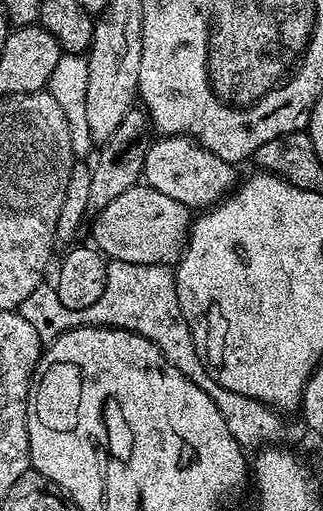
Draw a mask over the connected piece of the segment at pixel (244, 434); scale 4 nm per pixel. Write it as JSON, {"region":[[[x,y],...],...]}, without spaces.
{"region":[[[110,261],[106,266],[104,295],[100,295],[100,299],[96,299],[96,303],[92,303],[92,307],[83,309],[64,307],[60,303],[57,288],[53,284],[43,283],[36,287],[36,291],[32,291],[32,295],[28,295],[28,299],[24,299],[24,303],[18,305],[16,312],[24,319],[28,319],[28,323],[32,323],[32,328],[43,343],[55,341],[61,333],[66,333],[69,329],[79,329],[81,325],[109,325],[112,329],[127,329],[136,335],[144,335],[144,339],[148,339],[152,343],[156,343],[156,347],[160,347],[160,351],[169,359],[172,367],[176,367],[176,371],[180,371],[185,377],[192,379],[192,383],[196,383],[196,387],[200,387],[200,391],[204,391],[208,395],[208,399],[212,399],[212,403],[216,403],[216,411],[220,411],[220,415],[224,415],[224,424],[228,427],[228,431],[232,431],[232,439],[236,439],[236,443],[242,446],[243,450],[258,451],[263,447],[278,447],[285,442],[282,440],[286,437],[286,423],[277,410],[271,409],[263,401],[257,401],[248,395],[228,391],[228,387],[221,385],[200,359],[200,355],[196,351],[196,343],[192,339],[192,331],[184,319],[184,311],[180,307],[180,299],[176,295],[174,269],[170,265]]]}

